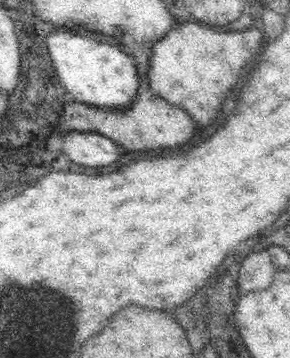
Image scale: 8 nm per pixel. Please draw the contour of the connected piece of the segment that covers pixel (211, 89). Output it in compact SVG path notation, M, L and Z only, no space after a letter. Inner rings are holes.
M186 17L176 24L166 40L153 46L147 81L170 104L186 109L200 126L210 126L222 116L224 102L236 90L246 66L256 63L254 60L264 47L264 32L251 24L244 30L216 33L206 24Z

